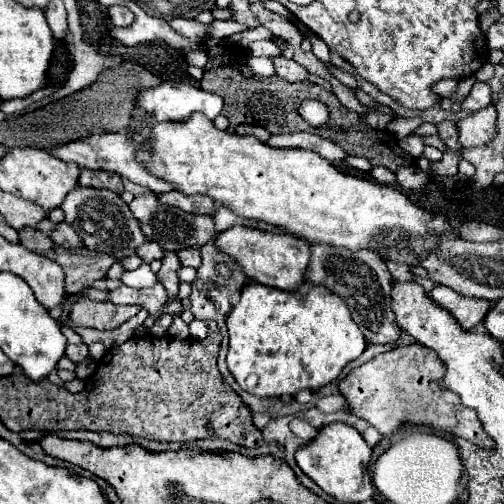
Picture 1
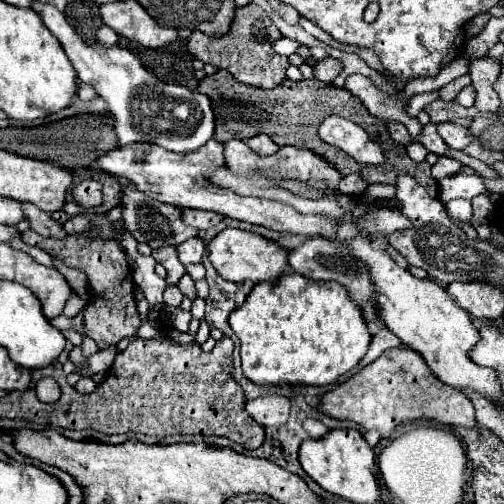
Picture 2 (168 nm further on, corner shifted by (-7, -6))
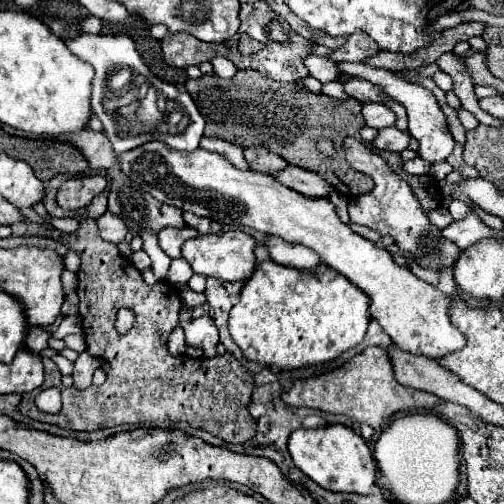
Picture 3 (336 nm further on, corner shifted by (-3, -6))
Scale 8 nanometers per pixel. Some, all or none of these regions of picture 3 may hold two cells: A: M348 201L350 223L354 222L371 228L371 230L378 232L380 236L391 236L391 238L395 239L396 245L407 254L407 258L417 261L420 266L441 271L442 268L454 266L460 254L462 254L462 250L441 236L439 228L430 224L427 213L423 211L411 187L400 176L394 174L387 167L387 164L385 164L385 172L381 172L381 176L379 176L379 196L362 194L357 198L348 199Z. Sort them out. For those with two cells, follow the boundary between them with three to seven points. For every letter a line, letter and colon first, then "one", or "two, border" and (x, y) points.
A: one

